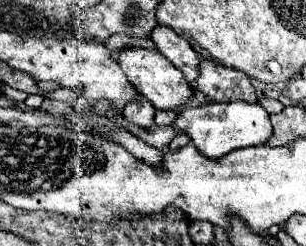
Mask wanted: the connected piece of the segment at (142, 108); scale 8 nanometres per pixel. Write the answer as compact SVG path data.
M137 97L123 107L123 115L125 119L129 119L139 127L151 127L155 117L155 107L145 97Z

